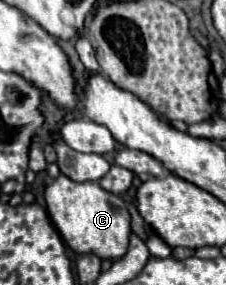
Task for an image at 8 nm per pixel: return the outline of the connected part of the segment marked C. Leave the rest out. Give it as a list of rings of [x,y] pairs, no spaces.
[[[67,176],[55,178],[45,188],[45,202],[49,216],[59,230],[65,244],[77,254],[97,254],[101,260],[119,260],[129,248],[131,216],[127,204],[103,190],[97,182],[73,182]]]

